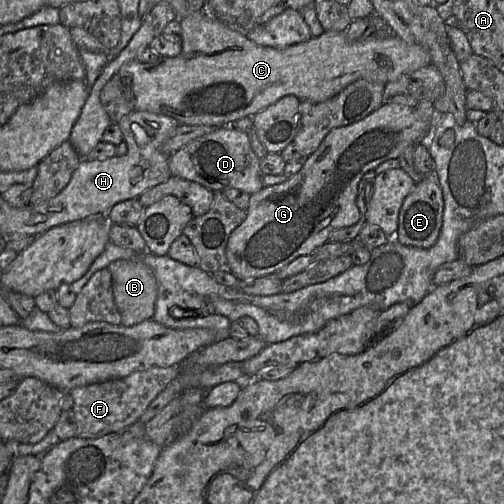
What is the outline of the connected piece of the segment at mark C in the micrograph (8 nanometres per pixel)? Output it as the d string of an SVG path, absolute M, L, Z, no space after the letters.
M207 4L200 11L194 12L180 20L182 27L182 50L181 53L176 57L162 57L154 63L141 63L137 59L125 63L118 71L118 75L131 75L132 78L132 90L135 97L135 110L137 111L147 111L161 115L167 115L176 119L180 124L185 125L205 125L205 126L225 126L231 125L233 122L244 118L252 117L256 113L262 111L268 106L274 104L281 98L294 95L302 100L309 100L312 102L323 102L326 101L340 91L342 91L346 86L358 79L365 79L369 81L380 81L388 83L398 79L400 76L418 70L420 68L426 67L431 64L431 59L429 54L418 44L408 43L400 39L396 35L392 35L388 38L380 37L368 37L364 41L352 42L347 39L345 32L324 32L318 37L312 37L308 41L301 42L298 44L290 45L285 48L273 48L257 45L252 40L247 38L245 33L237 27L234 27L221 18L217 17L213 11L208 8Z

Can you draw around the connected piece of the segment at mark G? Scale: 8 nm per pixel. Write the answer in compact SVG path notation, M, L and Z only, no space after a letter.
M383 104L381 107L367 115L365 118L349 125L341 126L331 130L318 148L307 158L304 159L303 166L295 175L287 178L284 182L263 187L258 192L250 197L249 206L246 209L246 219L235 229L229 236L226 246L226 257L231 273L239 280L254 280L269 274L276 273L281 268L291 263L299 256L309 254L316 248L328 242L331 232L338 228L349 227L355 224L360 217L358 207L356 205L356 198L358 194L358 187L363 176L374 170L378 165L387 161L388 159L396 159L401 153L411 145L416 145L421 141L429 141L429 123L422 120L416 111L416 108L403 104Z

